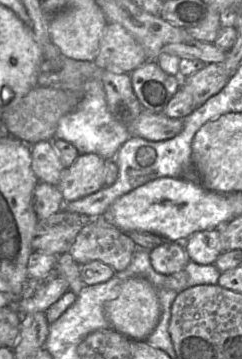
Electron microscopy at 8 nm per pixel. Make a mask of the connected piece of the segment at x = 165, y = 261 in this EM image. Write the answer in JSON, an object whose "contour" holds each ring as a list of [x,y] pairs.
{"contour":[[[169,241],[150,250],[151,265],[159,274],[170,275],[179,272],[189,261],[184,242]]]}

